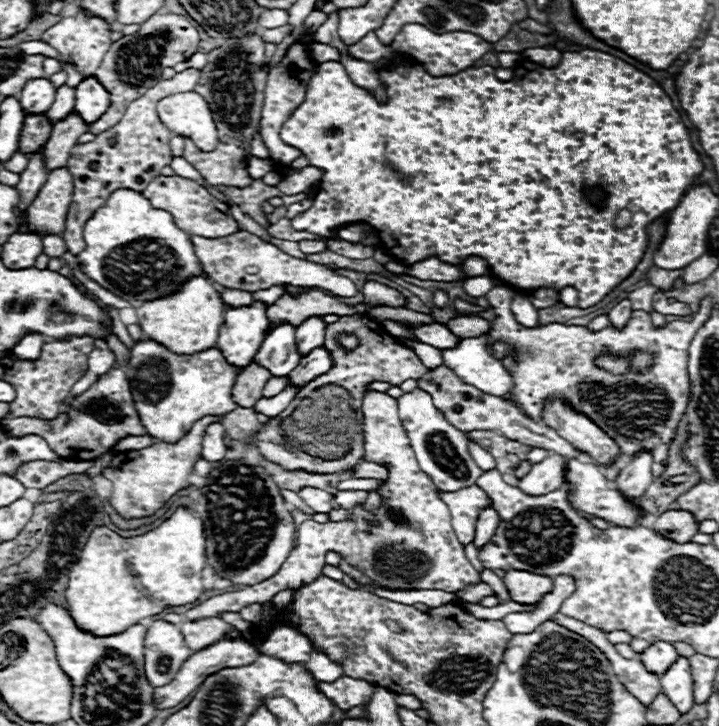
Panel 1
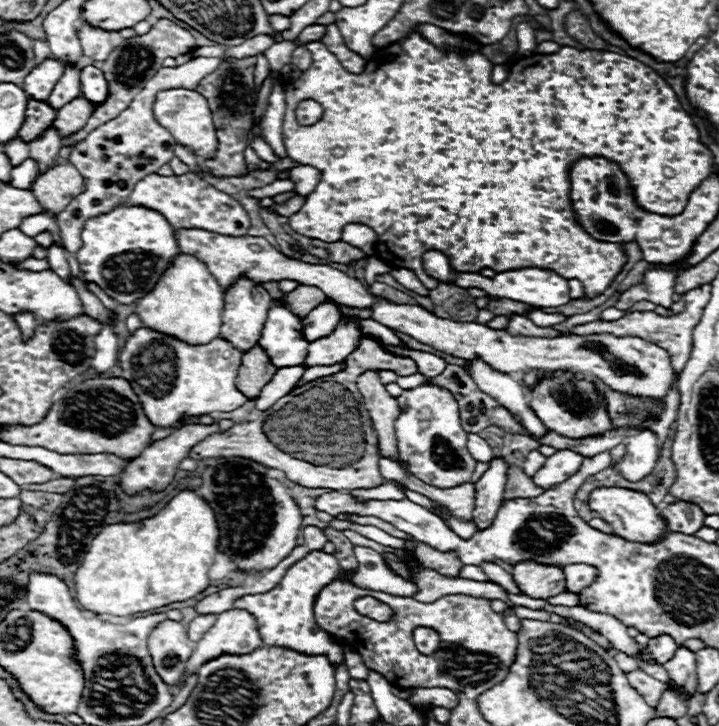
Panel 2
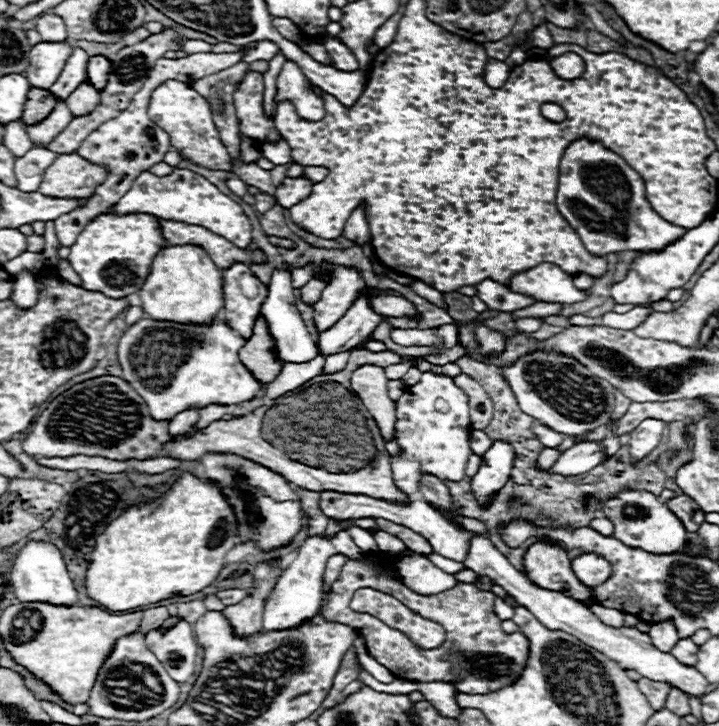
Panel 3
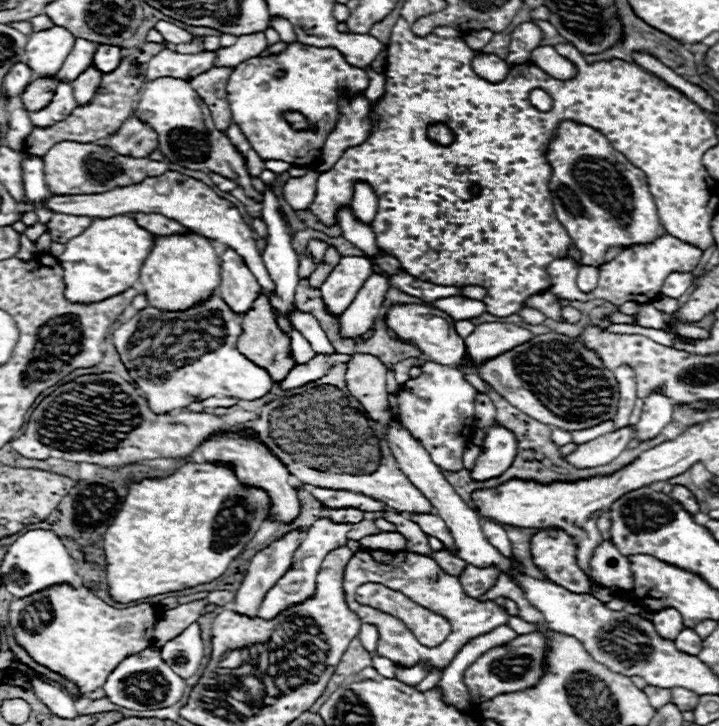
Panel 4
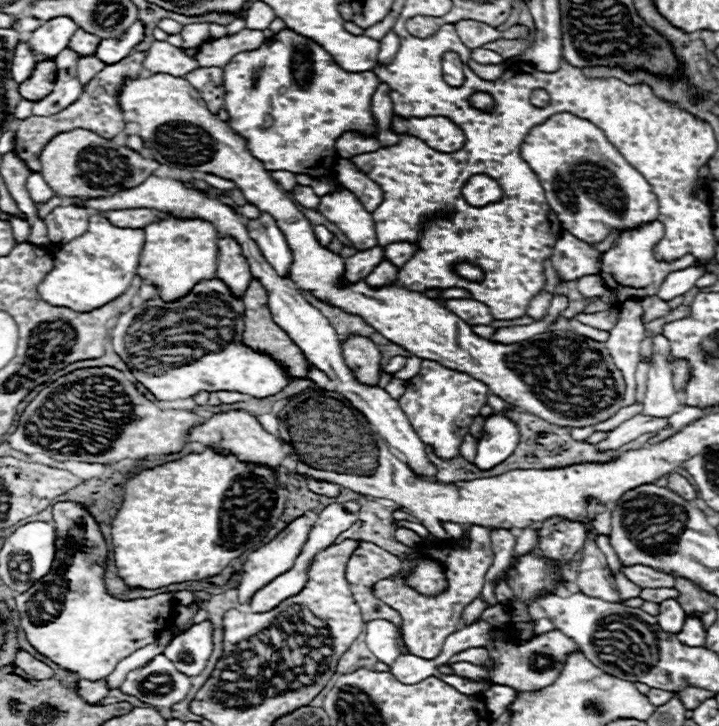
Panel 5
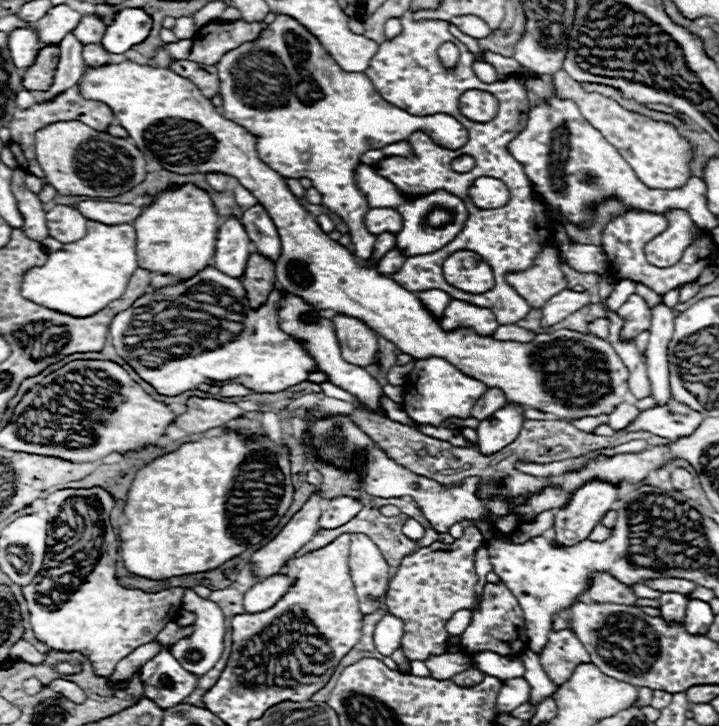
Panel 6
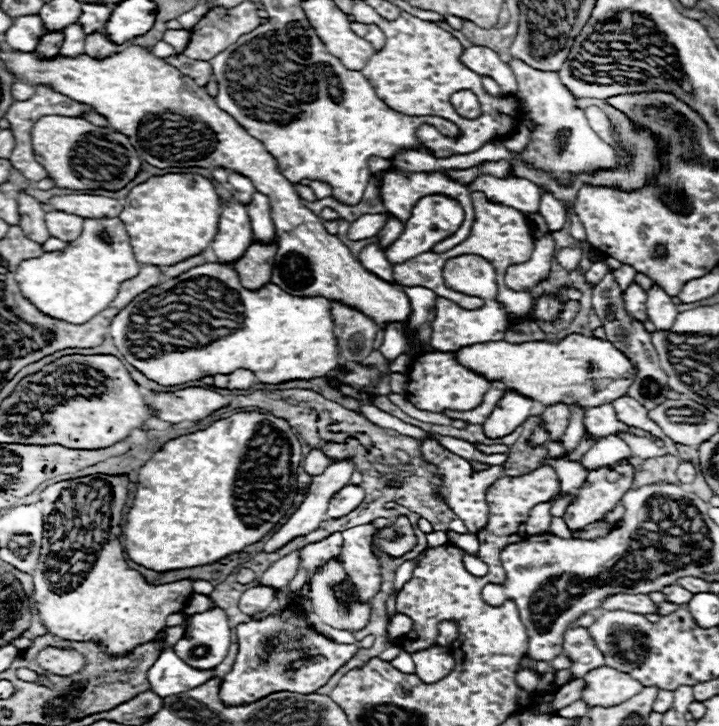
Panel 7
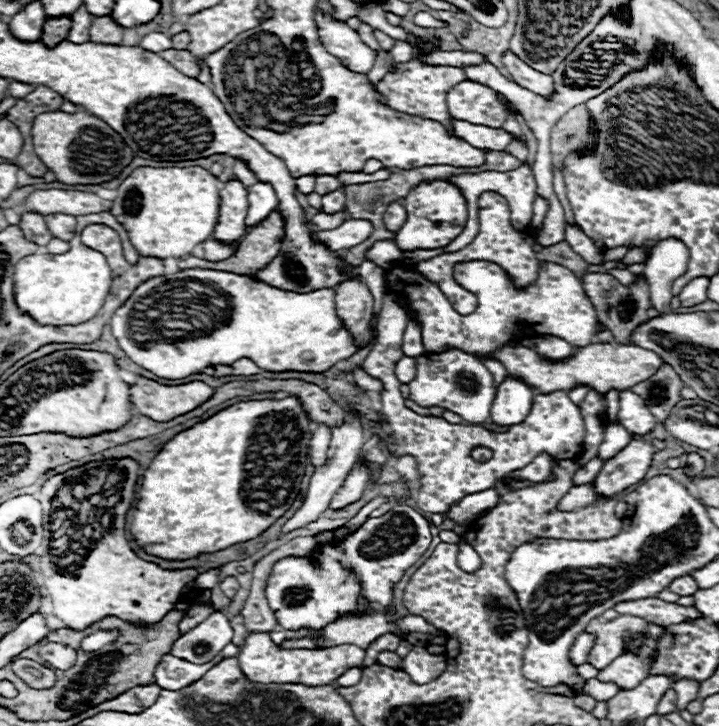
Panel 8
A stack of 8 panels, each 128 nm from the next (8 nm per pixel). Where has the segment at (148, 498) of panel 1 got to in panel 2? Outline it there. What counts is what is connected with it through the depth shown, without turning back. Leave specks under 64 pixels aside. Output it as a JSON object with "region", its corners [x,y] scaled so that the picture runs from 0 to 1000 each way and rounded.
{"region":[[[256,584],[256,587],[250,587],[250,590],[242,592],[236,601],[231,601],[231,603],[225,603],[225,606],[220,606],[220,609],[211,609],[206,617],[200,617],[200,623],[197,623],[192,631],[181,634],[181,636],[175,639],[175,645],[170,647],[164,667],[167,667],[170,675],[172,675],[175,680],[181,680],[181,683],[189,680],[189,678],[197,678],[197,675],[225,678],[228,672],[234,672],[234,669],[239,667],[242,653],[248,650],[250,636],[253,636],[256,631],[261,631],[264,620],[267,620],[275,609],[281,609],[287,601],[292,601],[292,598],[298,598],[298,595],[303,595],[303,584],[298,584],[298,587],[284,587],[284,584]]]}

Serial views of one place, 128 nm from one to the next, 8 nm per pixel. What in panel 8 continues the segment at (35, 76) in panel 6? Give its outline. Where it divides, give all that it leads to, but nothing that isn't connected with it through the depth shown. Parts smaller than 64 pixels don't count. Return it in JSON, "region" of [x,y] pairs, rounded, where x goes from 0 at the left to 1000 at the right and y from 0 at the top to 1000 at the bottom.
{"region":[[[75,25],[75,28],[64,28],[56,58],[67,66],[81,63],[86,55],[92,55],[97,44],[97,25]]]}

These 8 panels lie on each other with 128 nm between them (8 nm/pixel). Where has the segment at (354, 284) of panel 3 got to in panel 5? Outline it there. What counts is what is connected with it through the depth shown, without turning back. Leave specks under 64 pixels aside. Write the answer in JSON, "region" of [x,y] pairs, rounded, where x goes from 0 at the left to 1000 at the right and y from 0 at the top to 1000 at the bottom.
{"region":[[[523,339],[517,344],[503,344],[487,355],[478,358],[478,380],[476,386],[490,391],[490,388],[501,388],[506,386],[526,364],[531,361],[531,339]]]}

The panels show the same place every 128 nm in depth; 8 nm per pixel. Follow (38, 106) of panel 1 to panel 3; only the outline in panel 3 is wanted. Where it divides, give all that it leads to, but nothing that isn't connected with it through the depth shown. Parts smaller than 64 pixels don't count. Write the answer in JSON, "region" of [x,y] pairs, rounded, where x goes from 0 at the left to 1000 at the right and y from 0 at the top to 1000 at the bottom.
{"region":[[[56,58],[42,69],[42,88],[36,96],[36,110],[45,121],[70,124],[70,118],[86,102],[92,83],[97,80],[100,63],[92,61],[64,61]]]}

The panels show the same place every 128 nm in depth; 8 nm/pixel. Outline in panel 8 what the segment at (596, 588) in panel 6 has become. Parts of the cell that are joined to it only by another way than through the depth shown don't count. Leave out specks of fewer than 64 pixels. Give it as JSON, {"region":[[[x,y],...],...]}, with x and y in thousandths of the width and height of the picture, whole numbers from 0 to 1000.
{"region":[[[893,824],[893,826],[871,826],[865,832],[857,832],[854,840],[860,846],[876,846],[896,851],[901,857],[910,857],[921,865],[932,860],[943,860],[957,851],[974,851],[971,840],[965,835],[940,835],[935,829],[924,829],[918,824]]]}

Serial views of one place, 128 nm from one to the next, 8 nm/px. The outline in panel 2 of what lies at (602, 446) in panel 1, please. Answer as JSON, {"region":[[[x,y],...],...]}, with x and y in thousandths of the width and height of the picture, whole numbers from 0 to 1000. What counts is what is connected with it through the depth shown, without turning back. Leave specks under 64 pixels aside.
{"region":[[[782,510],[771,523],[754,523],[748,534],[740,537],[740,565],[754,579],[762,592],[776,595],[779,601],[809,603],[809,601],[832,601],[848,592],[848,576],[843,559],[837,556],[837,545],[832,545],[826,529],[821,523],[801,523],[796,512]]]}

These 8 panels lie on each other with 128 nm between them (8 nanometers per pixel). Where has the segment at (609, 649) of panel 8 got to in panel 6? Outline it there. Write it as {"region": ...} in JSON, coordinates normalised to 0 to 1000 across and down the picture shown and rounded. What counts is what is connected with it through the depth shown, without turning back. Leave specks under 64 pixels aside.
{"region":[[[793,868],[765,871],[759,890],[748,904],[759,931],[776,945],[793,934],[804,915],[821,912],[821,901]]]}

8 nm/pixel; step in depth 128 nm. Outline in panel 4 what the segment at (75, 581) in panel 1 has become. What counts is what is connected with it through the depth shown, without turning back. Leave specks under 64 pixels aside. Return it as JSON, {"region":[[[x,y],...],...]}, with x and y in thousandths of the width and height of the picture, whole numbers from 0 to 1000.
{"region":[[[261,636],[234,658],[181,667],[181,678],[159,713],[159,722],[153,722],[145,736],[142,755],[147,766],[150,818],[156,826],[178,832],[206,821],[270,810],[306,796],[317,785],[320,774],[337,760],[337,752],[373,713],[373,702],[376,686],[370,686],[370,678],[331,667],[320,645],[300,639]]]}

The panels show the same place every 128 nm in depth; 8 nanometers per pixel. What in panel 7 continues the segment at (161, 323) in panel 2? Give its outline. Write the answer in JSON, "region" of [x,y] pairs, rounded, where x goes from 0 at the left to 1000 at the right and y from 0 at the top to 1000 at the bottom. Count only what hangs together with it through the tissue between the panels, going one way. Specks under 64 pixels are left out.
{"region":[[[273,240],[211,242],[181,262],[167,303],[175,309],[186,353],[195,364],[239,366],[281,350],[298,331],[306,303],[306,275],[298,253]]]}

